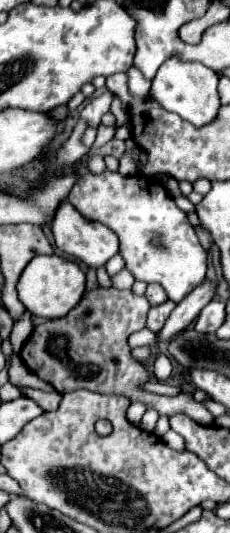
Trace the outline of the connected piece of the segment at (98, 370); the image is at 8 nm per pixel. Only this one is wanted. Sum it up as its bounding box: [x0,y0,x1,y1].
[20,288,214,424]

